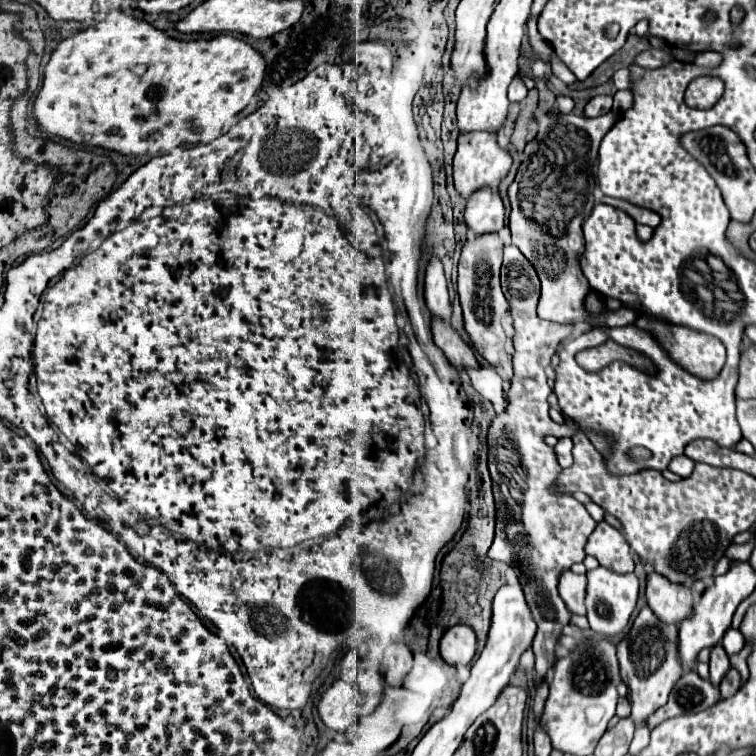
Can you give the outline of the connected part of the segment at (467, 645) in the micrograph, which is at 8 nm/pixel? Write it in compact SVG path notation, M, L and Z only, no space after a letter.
M468 625L450 627L440 639L440 655L450 665L470 665L476 655L476 633Z

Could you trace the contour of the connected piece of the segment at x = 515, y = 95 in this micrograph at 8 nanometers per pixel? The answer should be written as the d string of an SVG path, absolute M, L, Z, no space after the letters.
M516 77L516 79L512 81L510 89L508 89L508 99L510 99L510 103L522 103L522 101L526 99L526 95L528 95L526 85L522 83L520 77Z

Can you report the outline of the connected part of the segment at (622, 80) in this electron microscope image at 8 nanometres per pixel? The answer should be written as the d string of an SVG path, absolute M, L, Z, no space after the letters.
M627 68L619 69L614 73L612 81L618 90L628 89L631 87L631 73Z

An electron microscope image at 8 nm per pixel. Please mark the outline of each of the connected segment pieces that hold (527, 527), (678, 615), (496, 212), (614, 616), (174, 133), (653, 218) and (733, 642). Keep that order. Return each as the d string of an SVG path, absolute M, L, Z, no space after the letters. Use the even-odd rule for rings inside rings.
M504 247L504 263L502 263L502 289L510 303L510 313L514 317L514 377L512 387L508 391L506 415L512 433L512 449L516 449L516 469L496 469L496 539L488 551L492 559L522 565L528 561L530 573L526 573L526 593L532 615L538 623L538 633L534 637L532 649L536 655L536 685L540 685L556 663L556 645L562 635L562 629L570 623L570 611L558 593L560 575L570 569L574 563L584 561L584 545L596 527L596 521L588 515L586 507L572 497L572 493L556 491L556 479L562 473L558 465L556 453L552 447L544 443L546 435L554 437L572 437L574 429L570 425L558 425L548 415L548 395L552 389L546 383L546 367L550 365L552 355L558 349L558 343L572 335L574 325L560 325L542 321L536 315L536 305L540 297L540 281L530 265L530 261L520 253L518 247ZM526 265L526 267L522 267ZM540 417L540 421L538 421ZM538 423L538 431L536 431ZM524 473L524 489L520 489L520 501L512 501L508 505L504 501L504 485L508 485L508 477L520 477ZM520 523L520 533L512 537L512 525Z
M658 573L648 575L646 599L654 615L666 625L680 625L684 619L692 617L694 611L694 597L690 587L670 583Z
M480 189L480 193L472 193L472 201L466 203L464 221L476 237L498 233L504 227L504 205L498 189Z
M598 567L594 571L586 573L588 577L588 589L586 589L586 609L588 609L588 621L594 633L602 637L614 637L622 633L628 627L630 615L636 609L638 601L638 577L634 573L618 575L604 567Z
M99 1L92 7L90 19L78 22L87 22L88 29L82 29L76 35L72 35L68 39L62 39L58 43L58 47L52 51L50 61L48 61L48 65L44 69L42 89L40 89L40 93L36 97L36 103L34 103L34 115L36 115L36 121L40 125L40 131L44 131L48 135L58 135L58 137L70 139L70 141L80 143L80 145L104 147L104 149L112 149L112 151L118 151L118 153L124 153L124 155L140 155L140 153L148 153L148 151L152 151L152 153L162 153L162 151L168 153L168 151L172 151L174 147L178 147L182 143L192 143L192 145L210 143L212 139L220 137L222 133L226 133L230 129L232 117L236 113L240 113L250 103L250 99L256 95L256 91L260 89L262 79L264 79L264 67L266 67L264 57L254 47L250 47L246 41L242 41L242 39L238 39L238 37L234 37L230 33L216 35L216 37L210 37L210 39L204 39L204 37L188 39L188 41L172 39L164 31L156 29L154 25L150 25L150 23L138 19L138 17L126 15L119 9L114 9L114 7L107 9L105 2L99 3Z
M602 197L602 203L626 211L626 213L636 221L636 223L650 225L650 227L658 227L658 225L660 225L660 215L654 213L654 211L648 211L648 209L640 209L640 207L628 205L626 201L616 201L616 199L612 199L612 197Z
M728 629L728 633L724 635L724 639L722 639L722 647L726 649L726 653L728 655L734 655L734 653L738 653L742 647L744 647L744 635L740 633L740 629Z

